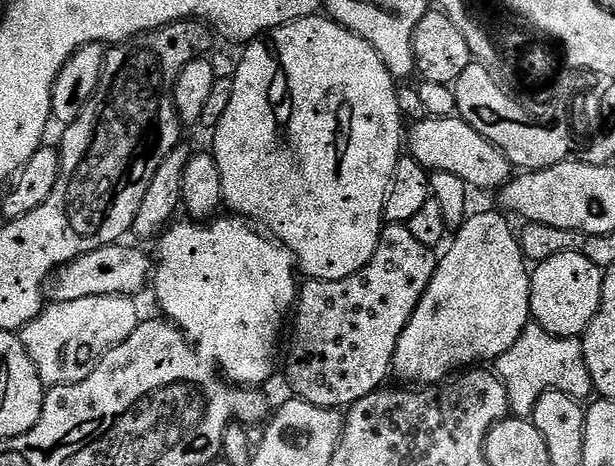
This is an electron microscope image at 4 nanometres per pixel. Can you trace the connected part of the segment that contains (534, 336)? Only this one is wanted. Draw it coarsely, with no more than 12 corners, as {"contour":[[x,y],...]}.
{"contour":[[534,322],[499,356],[510,415],[593,392],[582,339]]}

